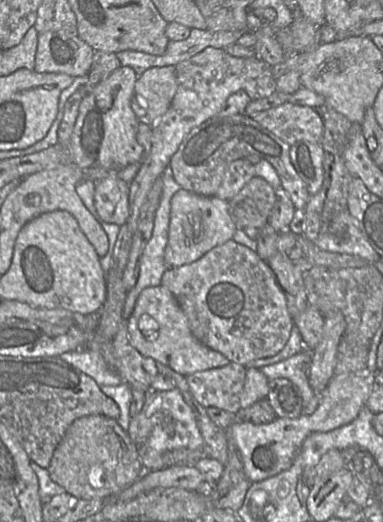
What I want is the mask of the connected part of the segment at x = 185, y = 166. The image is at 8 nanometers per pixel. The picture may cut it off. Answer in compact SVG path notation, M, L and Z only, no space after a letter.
M245 113L227 117L215 116L193 128L172 156L169 169L182 189L197 195L215 196L230 163L248 156L258 156L269 161L281 180L280 186L289 195L295 209L305 207L311 194L291 163L290 145Z

